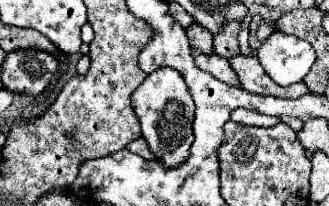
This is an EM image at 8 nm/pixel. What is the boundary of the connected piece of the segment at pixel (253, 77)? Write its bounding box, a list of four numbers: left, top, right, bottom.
[229,55,311,99]

